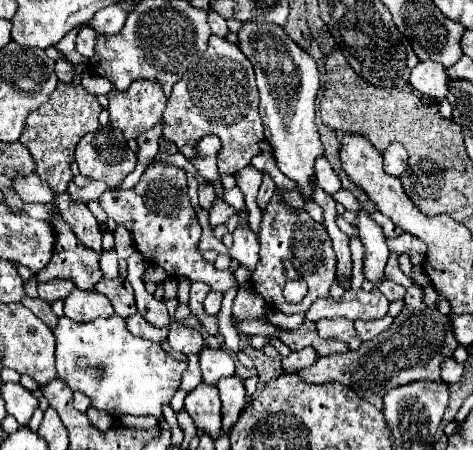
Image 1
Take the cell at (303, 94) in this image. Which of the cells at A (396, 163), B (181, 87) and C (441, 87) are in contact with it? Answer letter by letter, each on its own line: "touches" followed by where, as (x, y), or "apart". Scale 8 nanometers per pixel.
A: apart
B: touches (257, 90)
C: apart

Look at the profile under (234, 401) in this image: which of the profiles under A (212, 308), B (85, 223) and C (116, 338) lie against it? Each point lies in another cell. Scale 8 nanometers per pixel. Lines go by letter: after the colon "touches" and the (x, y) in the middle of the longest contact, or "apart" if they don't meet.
A: apart
B: apart
C: apart

